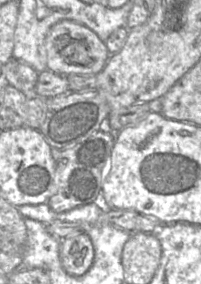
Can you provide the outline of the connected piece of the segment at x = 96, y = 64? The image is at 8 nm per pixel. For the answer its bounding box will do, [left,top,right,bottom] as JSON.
[45,20,111,75]

